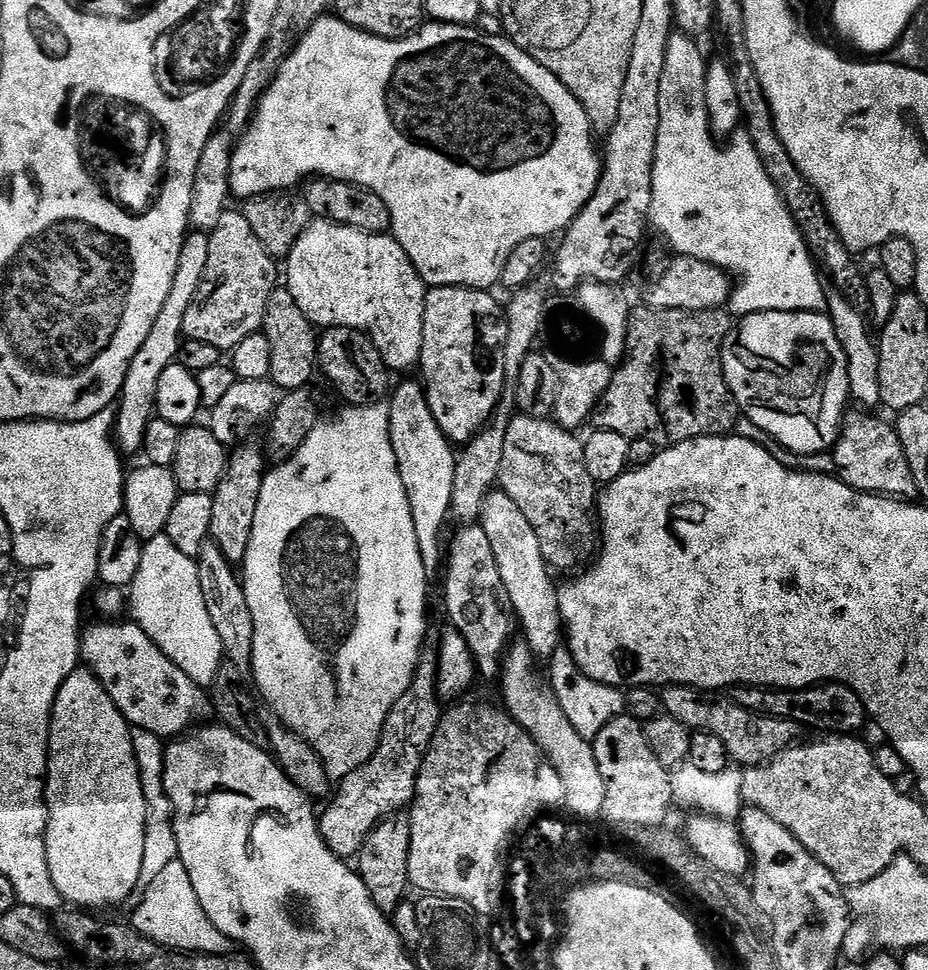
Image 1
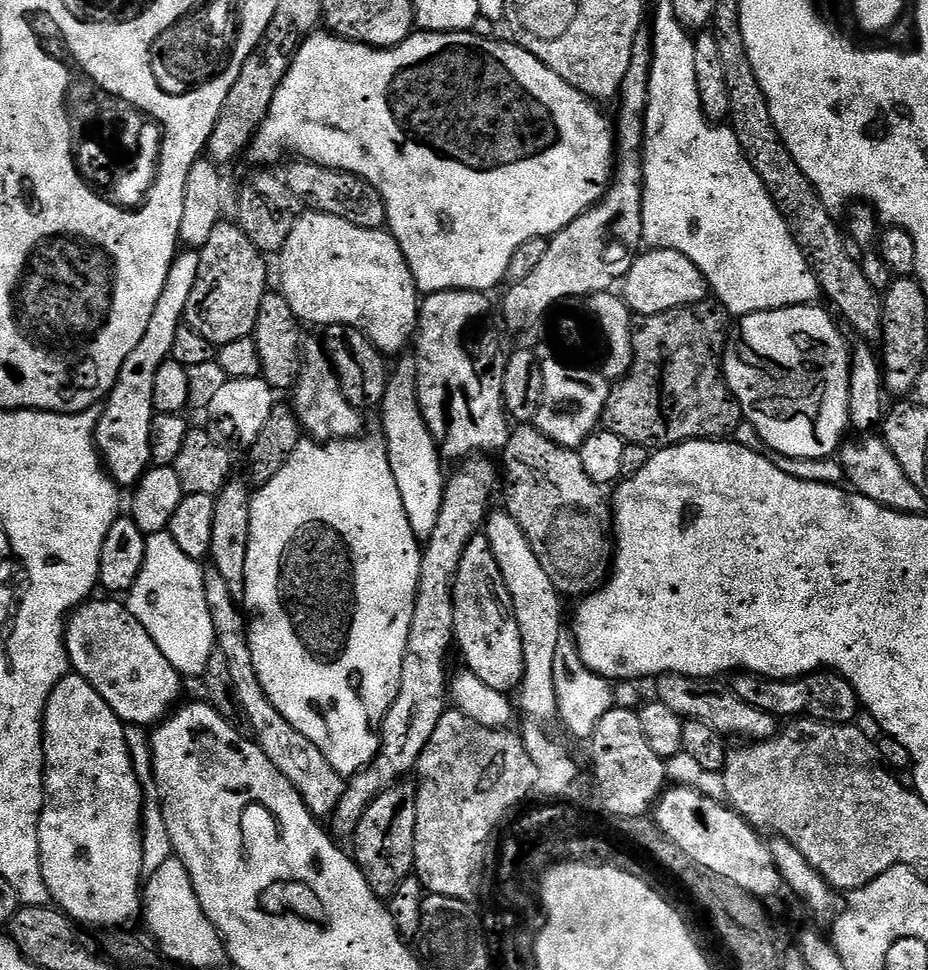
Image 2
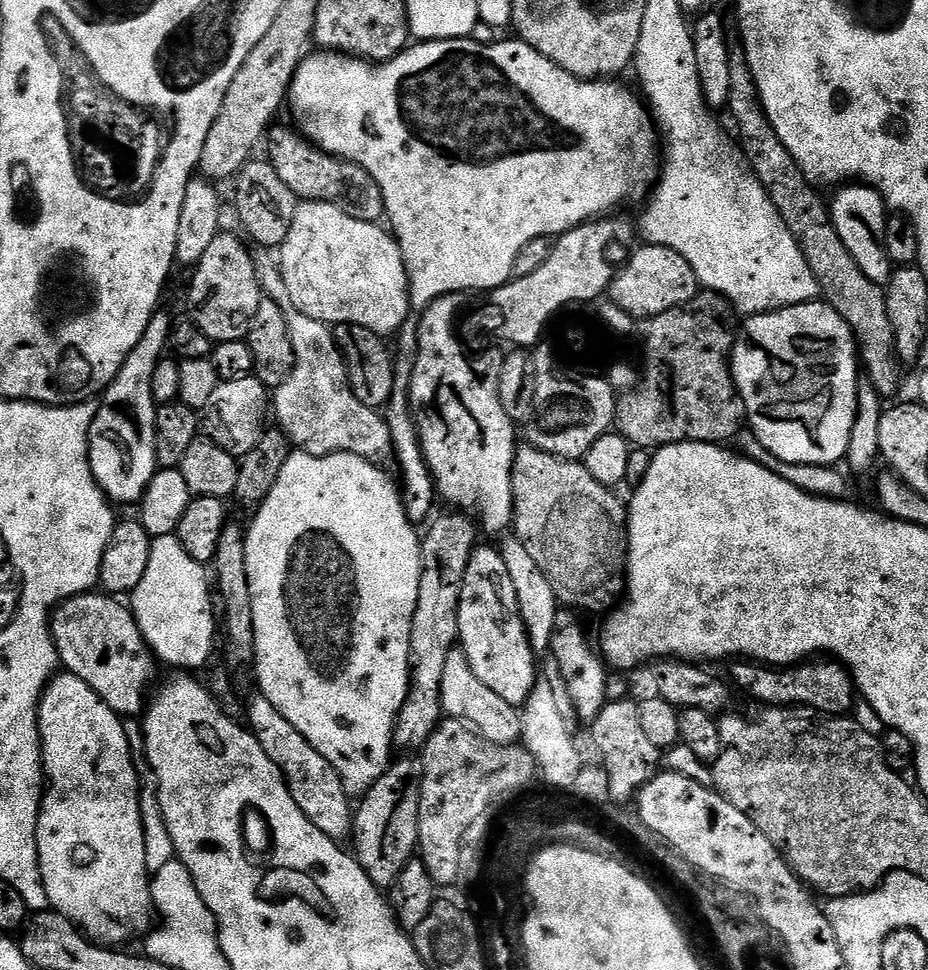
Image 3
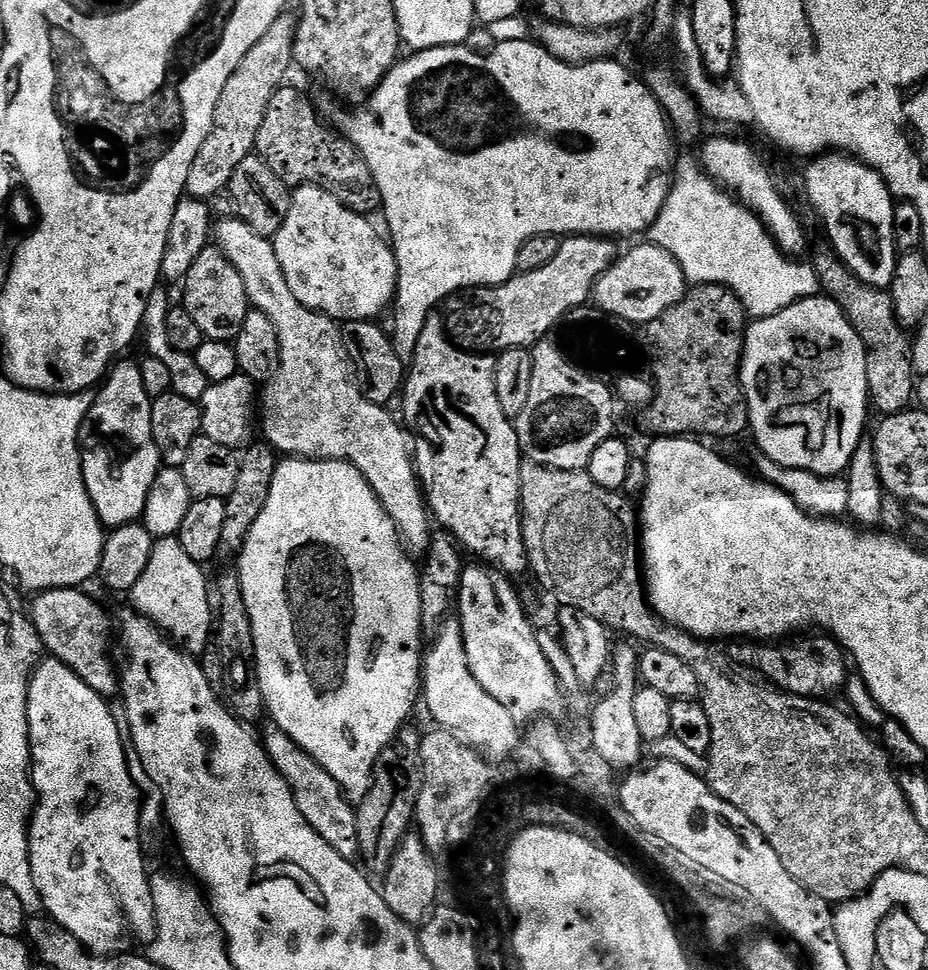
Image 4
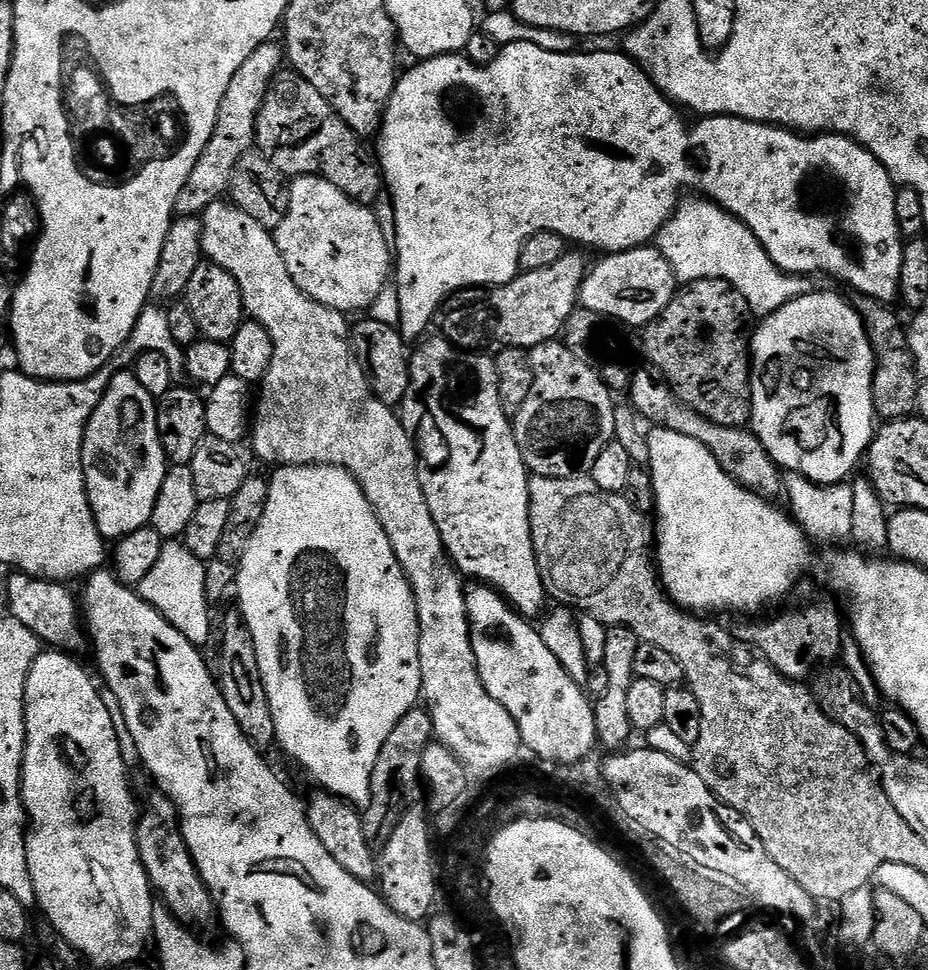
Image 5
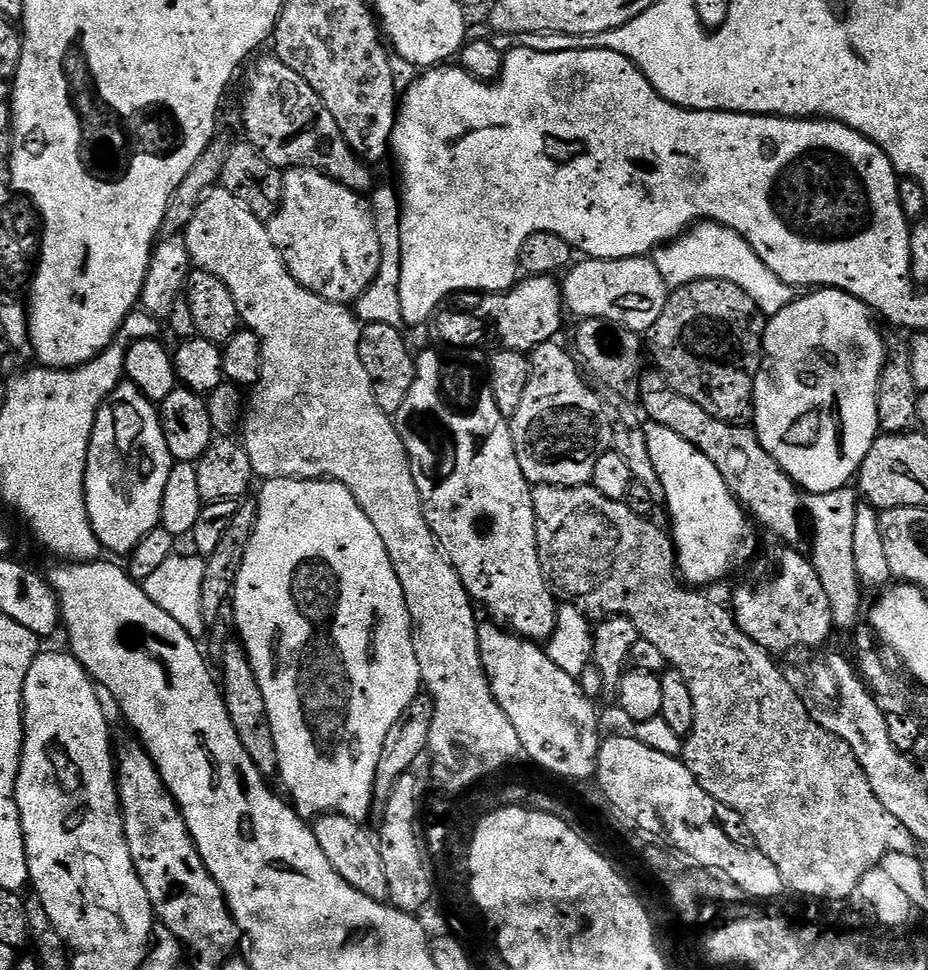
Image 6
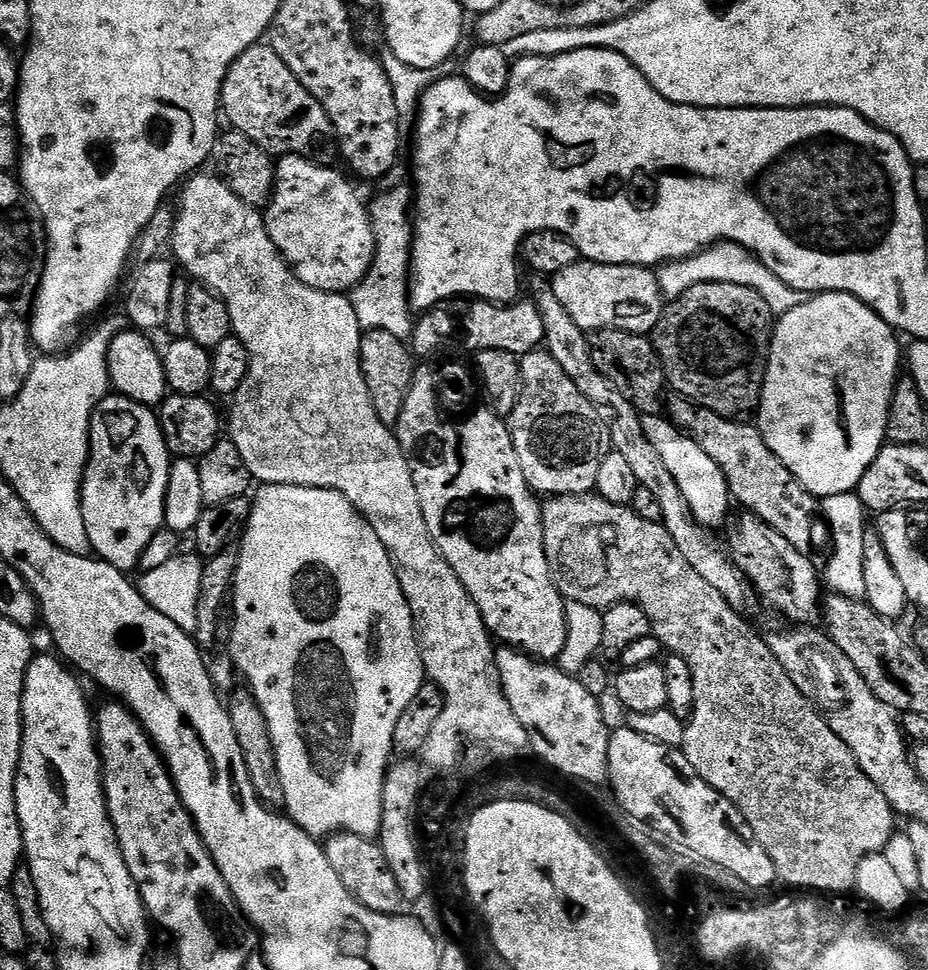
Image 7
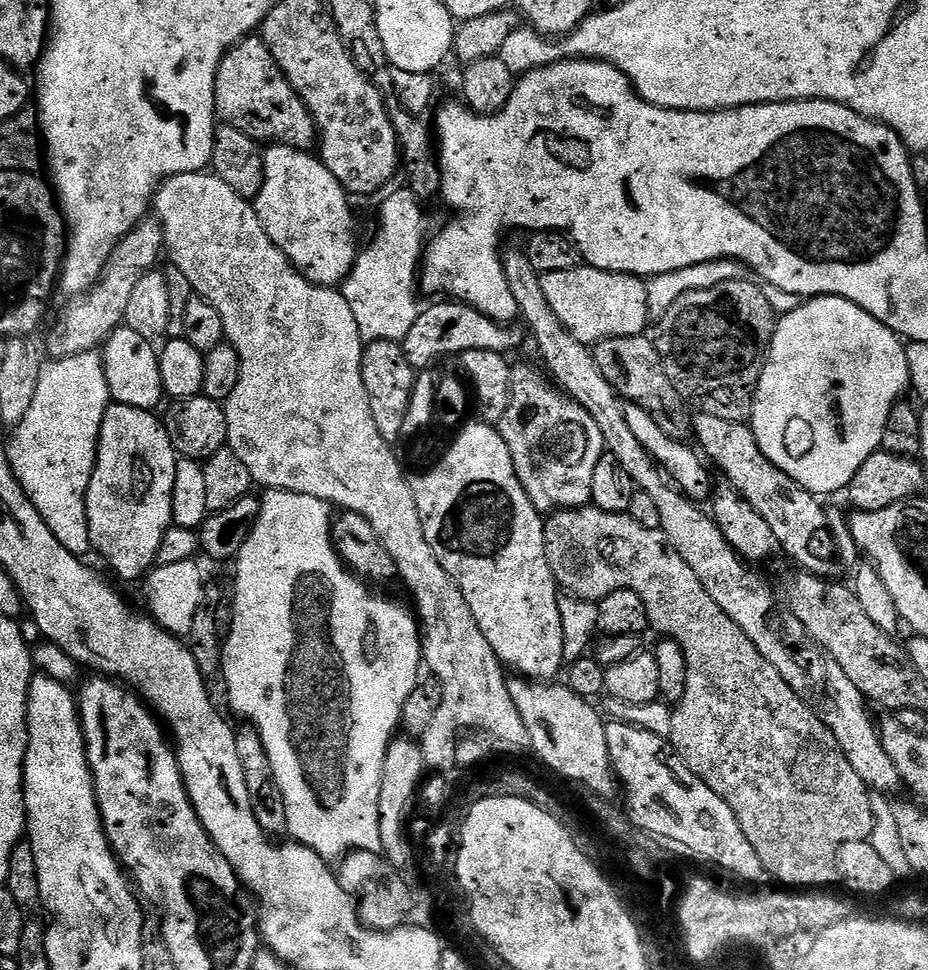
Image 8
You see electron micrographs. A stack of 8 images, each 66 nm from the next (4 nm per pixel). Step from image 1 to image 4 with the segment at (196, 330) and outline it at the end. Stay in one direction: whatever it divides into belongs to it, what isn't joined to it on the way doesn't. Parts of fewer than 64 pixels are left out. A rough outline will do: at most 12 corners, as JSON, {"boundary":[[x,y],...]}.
{"boundary":[[219,247],[198,254],[182,307],[204,339],[236,341],[246,282]]}

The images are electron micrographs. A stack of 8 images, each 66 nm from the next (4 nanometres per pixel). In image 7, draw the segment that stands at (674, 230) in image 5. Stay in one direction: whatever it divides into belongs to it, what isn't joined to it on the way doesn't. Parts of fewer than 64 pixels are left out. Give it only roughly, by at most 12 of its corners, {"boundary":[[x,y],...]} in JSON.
{"boundary":[[742,246],[710,248],[659,265],[660,293],[730,282],[758,290],[773,314],[806,299]]}

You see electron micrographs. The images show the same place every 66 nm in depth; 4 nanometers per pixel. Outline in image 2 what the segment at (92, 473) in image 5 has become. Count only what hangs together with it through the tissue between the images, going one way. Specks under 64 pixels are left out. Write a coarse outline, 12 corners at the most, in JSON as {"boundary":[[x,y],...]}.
{"boundary":[[181,251],[142,342],[122,362],[96,427],[117,485],[152,464],[154,378],[198,282]]}

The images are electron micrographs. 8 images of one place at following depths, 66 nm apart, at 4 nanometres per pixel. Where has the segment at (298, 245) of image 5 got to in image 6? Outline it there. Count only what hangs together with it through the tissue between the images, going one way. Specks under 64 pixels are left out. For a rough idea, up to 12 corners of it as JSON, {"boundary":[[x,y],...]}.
{"boundary":[[284,172],[272,241],[306,290],[358,301],[379,274],[371,207]]}

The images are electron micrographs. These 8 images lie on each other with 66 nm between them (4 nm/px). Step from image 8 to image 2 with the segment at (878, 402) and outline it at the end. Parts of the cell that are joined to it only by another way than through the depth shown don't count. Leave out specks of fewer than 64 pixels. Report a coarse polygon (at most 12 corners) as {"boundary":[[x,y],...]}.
{"boundary":[[827,307],[741,316],[724,377],[765,449],[835,457],[850,344]]}

